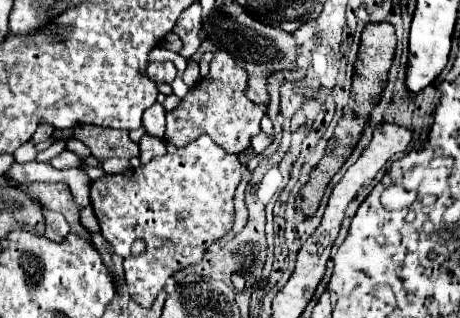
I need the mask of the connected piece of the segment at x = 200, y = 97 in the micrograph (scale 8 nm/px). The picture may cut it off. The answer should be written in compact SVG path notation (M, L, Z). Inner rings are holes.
M217 51L211 61L211 71L197 87L193 87L187 97L183 97L181 105L167 113L167 131L165 141L175 147L185 147L195 137L209 135L213 141L225 149L227 153L241 153L249 147L249 139L259 131L259 121L265 115L263 105L255 105L245 97L247 73L241 65L233 61L233 57L225 51Z

